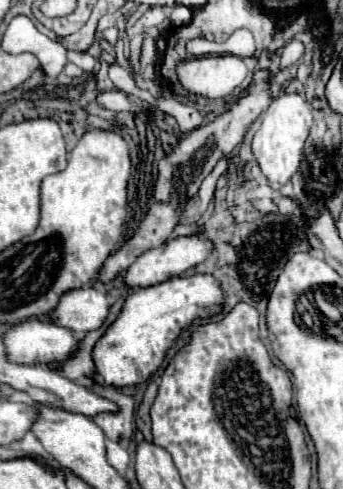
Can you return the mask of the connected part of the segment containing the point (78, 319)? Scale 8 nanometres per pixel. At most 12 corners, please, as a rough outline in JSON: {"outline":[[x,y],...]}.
{"outline":[[95,288],[65,292],[51,312],[57,326],[85,334],[109,314]]}

